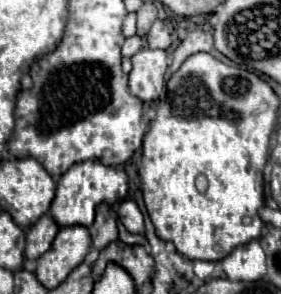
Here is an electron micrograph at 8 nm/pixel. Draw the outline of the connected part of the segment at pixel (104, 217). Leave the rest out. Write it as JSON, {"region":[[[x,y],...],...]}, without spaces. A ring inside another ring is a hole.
{"region":[[[99,204],[97,206],[97,214],[95,214],[95,222],[89,228],[91,238],[93,238],[93,246],[97,250],[101,250],[101,246],[107,246],[109,242],[115,242],[117,236],[117,224],[113,218],[113,210],[109,204]]]}

